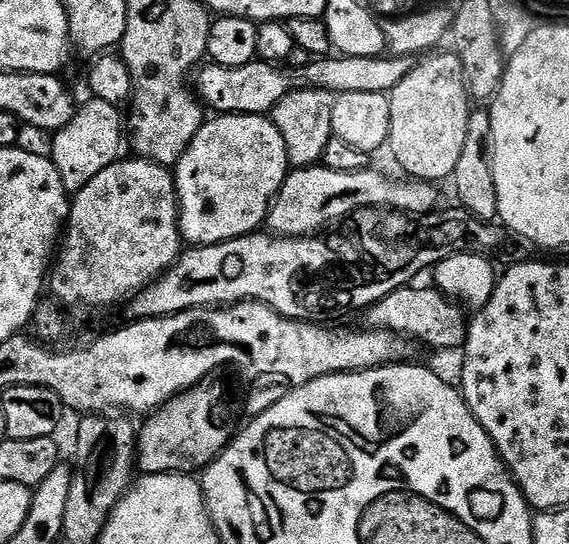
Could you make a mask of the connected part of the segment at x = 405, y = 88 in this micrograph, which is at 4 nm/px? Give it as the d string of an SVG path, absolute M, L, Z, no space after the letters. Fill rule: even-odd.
M429 53L395 85L389 97L389 142L387 151L406 171L406 176L417 181L448 180L467 137L467 121L471 99L467 94L465 76L456 54ZM470 103L470 104L469 104Z

